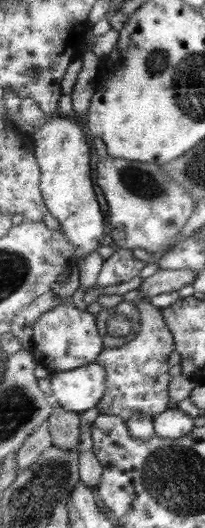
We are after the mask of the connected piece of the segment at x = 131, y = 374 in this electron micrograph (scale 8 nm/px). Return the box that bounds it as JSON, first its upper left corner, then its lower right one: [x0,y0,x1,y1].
[99,301,175,421]

